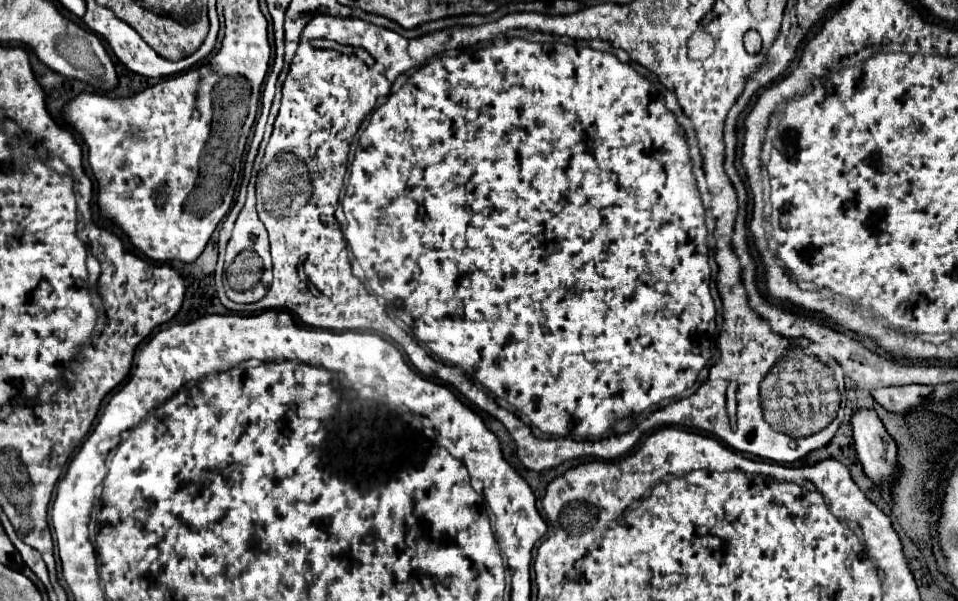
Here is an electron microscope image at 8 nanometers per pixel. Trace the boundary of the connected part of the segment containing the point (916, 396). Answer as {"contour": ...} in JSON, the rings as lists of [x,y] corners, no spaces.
{"contour":[[[905,385],[905,387],[875,389],[871,391],[871,395],[887,411],[905,411],[907,407],[921,403],[921,399],[933,397],[933,391],[935,389],[931,385]]]}

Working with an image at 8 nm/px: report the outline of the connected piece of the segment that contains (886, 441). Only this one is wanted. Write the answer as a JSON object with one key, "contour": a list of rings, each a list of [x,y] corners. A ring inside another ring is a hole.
{"contour":[[[855,411],[851,417],[851,429],[855,449],[867,477],[871,477],[875,483],[893,479],[897,465],[897,447],[895,441],[887,435],[875,411]]]}

